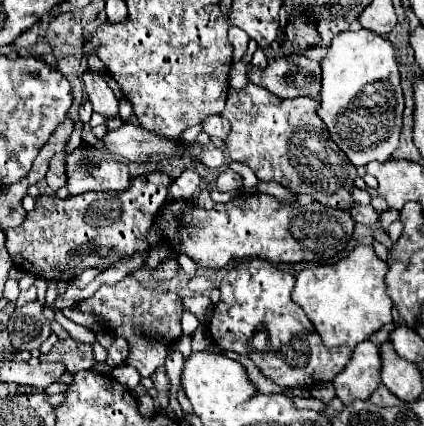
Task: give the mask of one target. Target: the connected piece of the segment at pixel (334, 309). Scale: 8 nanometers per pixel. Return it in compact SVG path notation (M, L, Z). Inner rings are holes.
M358 245L346 259L336 265L312 265L296 275L292 299L306 311L306 317L322 337L322 343L332 347L356 347L370 339L380 327L392 323L392 299L386 293L384 277L388 263L380 261L372 247Z

